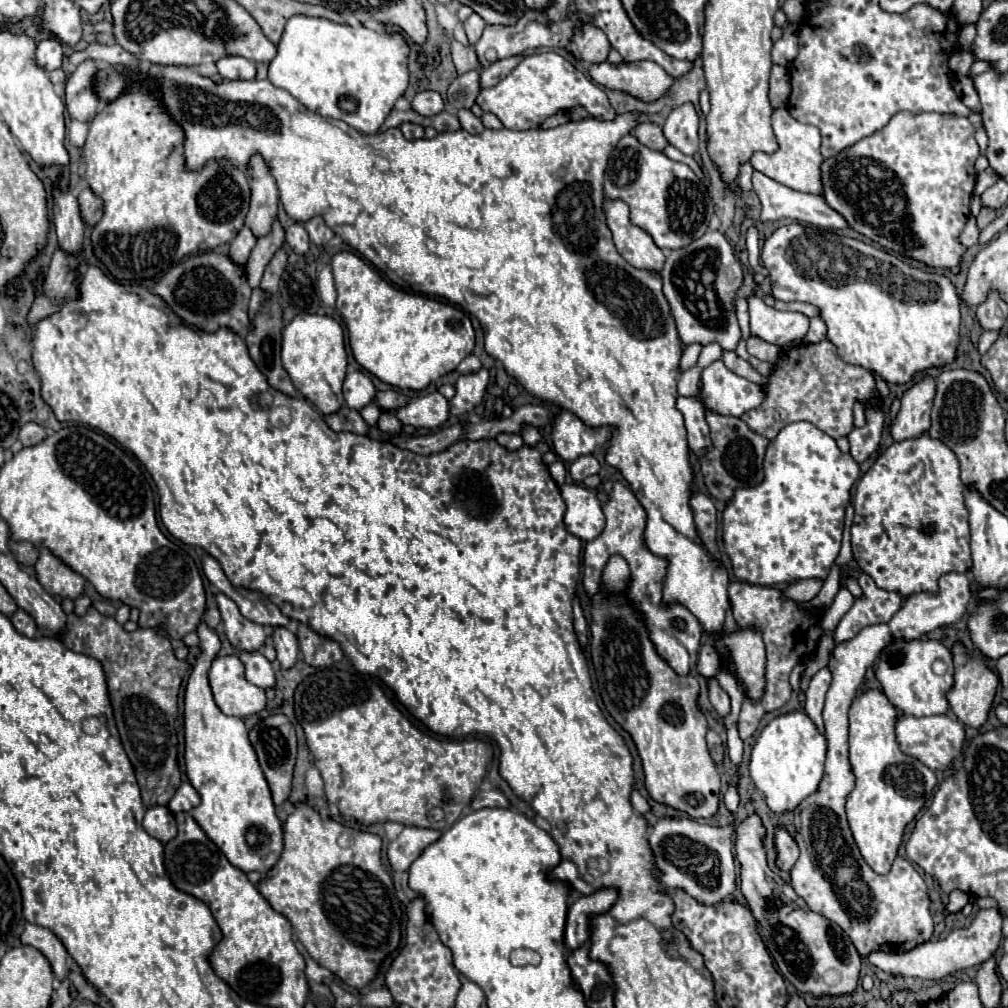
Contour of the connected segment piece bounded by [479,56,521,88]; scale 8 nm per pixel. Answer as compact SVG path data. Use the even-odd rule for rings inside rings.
M511 56L511 58L503 58L503 60L497 60L495 64L489 64L485 68L479 70L479 86L481 88L491 88L491 86L497 86L517 64L521 62L521 56Z

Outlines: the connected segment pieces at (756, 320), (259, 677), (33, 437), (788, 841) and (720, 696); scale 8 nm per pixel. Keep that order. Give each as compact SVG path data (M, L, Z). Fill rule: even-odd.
M749 298L751 336L783 348L793 340L803 340L809 328L809 318L799 312L779 312L767 306L761 298Z
M243 652L241 654L241 660L245 664L245 678L259 686L259 688L275 688L275 670L273 670L273 664L261 654L261 652Z
M35 422L25 424L25 428L21 428L21 432L19 432L19 440L23 442L23 446L35 446L35 444L43 442L45 436L47 436L45 428Z
M777 824L775 828L775 848L777 848L777 862L775 862L777 868L791 870L799 858L799 846L785 828L785 824Z
M709 678L707 680L707 688L709 688L709 702L713 704L713 708L717 710L719 716L727 716L731 706L729 706L729 696L727 692L719 686L717 678Z

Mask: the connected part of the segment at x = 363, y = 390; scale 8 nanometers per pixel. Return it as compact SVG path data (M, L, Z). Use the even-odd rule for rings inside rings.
M365 372L347 374L345 384L343 384L343 396L345 396L345 402L349 408L353 408L353 410L365 408L367 404L373 402L375 392L377 390Z

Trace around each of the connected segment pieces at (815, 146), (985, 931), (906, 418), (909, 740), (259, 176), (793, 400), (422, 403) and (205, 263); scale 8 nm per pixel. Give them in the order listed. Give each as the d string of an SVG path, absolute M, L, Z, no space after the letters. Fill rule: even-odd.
M773 110L773 132L779 140L779 150L775 154L769 154L769 156L755 152L751 166L757 172L769 176L771 180L775 180L775 182L779 182L791 190L823 196L823 182L821 182L823 156L821 156L821 134L819 134L819 130L815 126L801 124L801 122L793 120L787 110Z
M989 908L989 910L979 910L969 928L953 930L945 940L925 942L903 954L871 952L867 960L891 976L903 976L903 978L915 976L923 980L941 980L949 974L955 974L957 970L971 968L993 958L999 948L999 942L1001 942L1001 914L997 908Z
M925 378L923 382L909 388L901 398L901 410L891 426L891 436L895 442L913 440L927 434L931 426L931 406L935 396L935 382Z
M943 714L943 716L927 716L927 718L915 718L915 716L899 716L899 722L895 726L897 730L897 742L901 746L901 750L909 756L919 758L925 766L929 766L931 770L947 770L951 768L957 760L963 760L963 750L965 750L965 726Z
M253 154L247 164L247 178L251 184L251 204L245 218L245 224L253 230L255 236L269 232L273 218L277 216L279 190L271 174L269 164L261 154Z
M827 340L817 344L793 344L785 348L763 390L765 400L761 402L761 406L745 412L741 420L753 432L769 440L773 440L783 426L799 420L807 420L831 438L839 440L843 436L849 436L849 432L853 430L853 404L861 402L863 406L867 406L869 400L881 398L873 374L865 368L841 362L833 344L829 344Z
M433 392L433 394L427 394L423 398L411 400L409 406L399 408L395 412L395 416L403 424L411 424L415 428L419 426L419 428L435 430L443 422L447 422L447 418L449 418L449 402L447 402L447 398L443 394Z
M201 252L177 262L155 284L153 294L159 294L183 322L197 326L205 332L215 332L221 326L243 334L249 328L249 298L251 286L247 284L245 268L235 264L229 256L219 252Z

